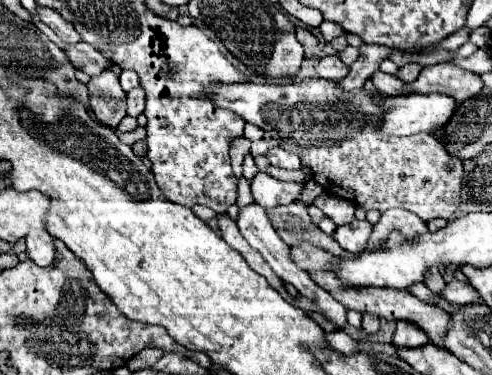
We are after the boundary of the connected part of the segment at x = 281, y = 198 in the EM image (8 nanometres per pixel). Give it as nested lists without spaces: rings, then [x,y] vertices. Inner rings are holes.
[[[259,172],[253,180],[251,180],[251,192],[253,192],[253,200],[255,204],[263,206],[263,208],[275,208],[275,206],[285,206],[291,204],[295,200],[299,200],[301,192],[303,192],[305,184],[299,182],[281,182],[271,178],[269,174]]]

